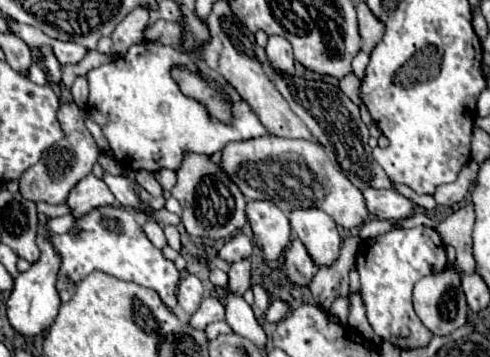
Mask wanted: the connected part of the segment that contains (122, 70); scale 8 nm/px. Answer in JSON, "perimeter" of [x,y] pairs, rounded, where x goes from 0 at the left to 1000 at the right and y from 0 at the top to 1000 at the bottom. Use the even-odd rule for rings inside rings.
{"perimeter":[[[294,115],[269,126],[257,154],[188,193],[176,210],[184,249],[180,322],[204,350],[233,423],[233,445],[249,468],[273,479],[298,473],[310,485],[335,468],[355,479],[367,468],[380,423],[437,434],[453,423],[461,401],[543,378],[543,356],[531,345],[514,300],[498,277],[478,283],[469,272],[465,232],[445,210],[433,210],[433,227],[453,249],[469,294],[469,345],[437,339],[412,289],[380,272],[351,216],[351,188],[355,176],[367,176],[367,160],[384,154],[363,132]]]}

